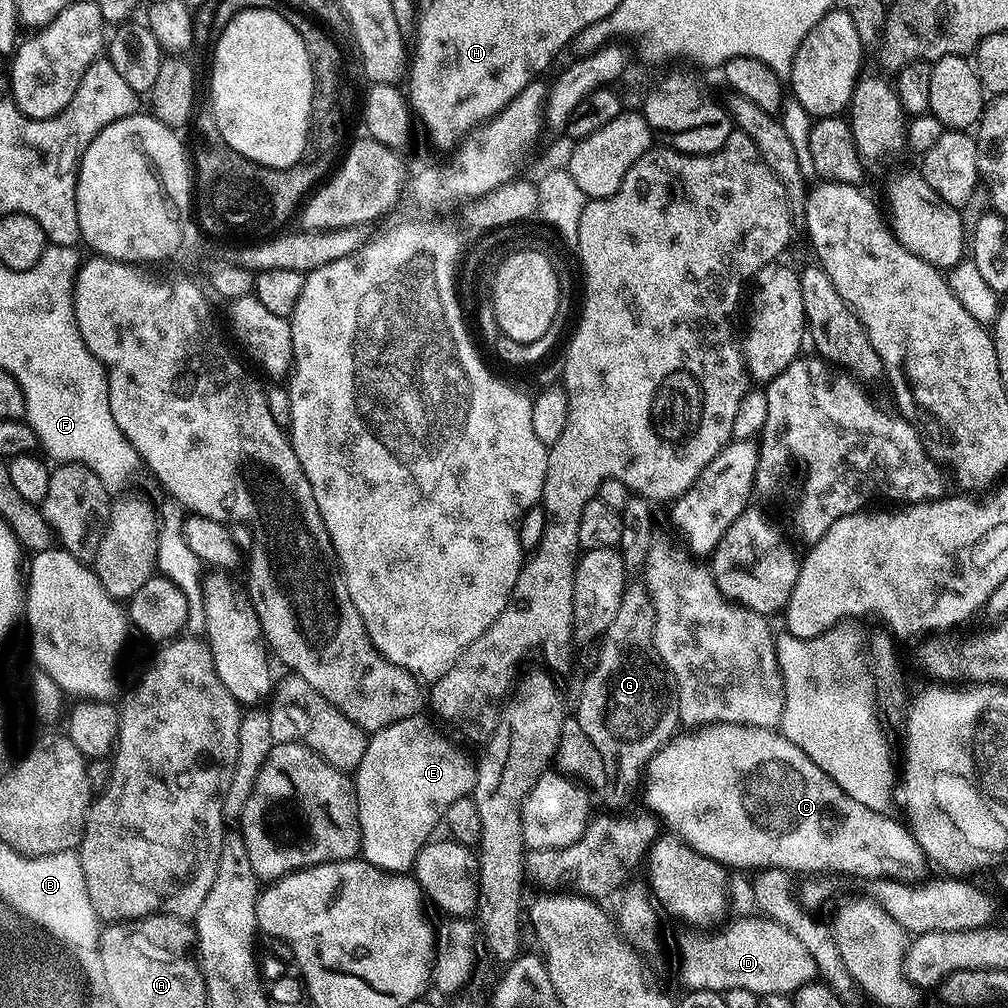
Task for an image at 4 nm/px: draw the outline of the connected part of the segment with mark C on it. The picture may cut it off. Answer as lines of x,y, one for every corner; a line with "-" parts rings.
706,724
697,727
695,730
688,730
683,734
677,734
662,745
652,755
652,759
646,765
646,779
643,781
644,796
648,799
647,811
651,815
664,820
669,824
671,831
685,844
691,848
698,848
706,858
716,860
719,864
732,868
752,868
751,870
763,870
766,868
780,868
789,874
796,872
808,872
804,874
832,874
828,872
841,872
844,876
861,876
865,882
874,880
907,880
909,882
920,882
928,875
930,861
925,856
920,843
913,838
908,830
907,823
895,820
888,816
887,811
879,812
870,810
870,806
862,806
855,798
850,798
838,782
831,780
821,768
815,764
805,752
794,742
790,742
776,728
759,728
753,724

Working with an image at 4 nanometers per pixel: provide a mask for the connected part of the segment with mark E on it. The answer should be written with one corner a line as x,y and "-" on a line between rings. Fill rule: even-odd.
423,716
404,718
373,733
352,780
359,810
361,857
386,872
404,874
415,867
417,855
433,837
432,832
443,823
446,810
458,798
473,793
477,778
473,757
470,758

